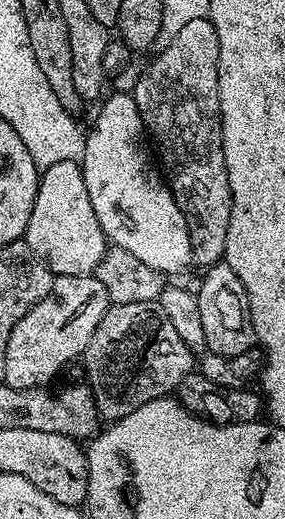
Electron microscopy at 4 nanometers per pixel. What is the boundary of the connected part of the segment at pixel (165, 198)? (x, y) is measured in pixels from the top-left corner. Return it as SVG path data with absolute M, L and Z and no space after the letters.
M116 91L110 95L98 105L99 113L91 128L89 124L85 154L81 158L85 190L89 190L93 214L97 214L101 230L114 247L129 250L129 254L153 266L153 270L163 273L164 277L178 277L175 276L178 272L195 264L185 214L181 214L181 206L177 206L153 159L147 129L143 127L134 95Z

